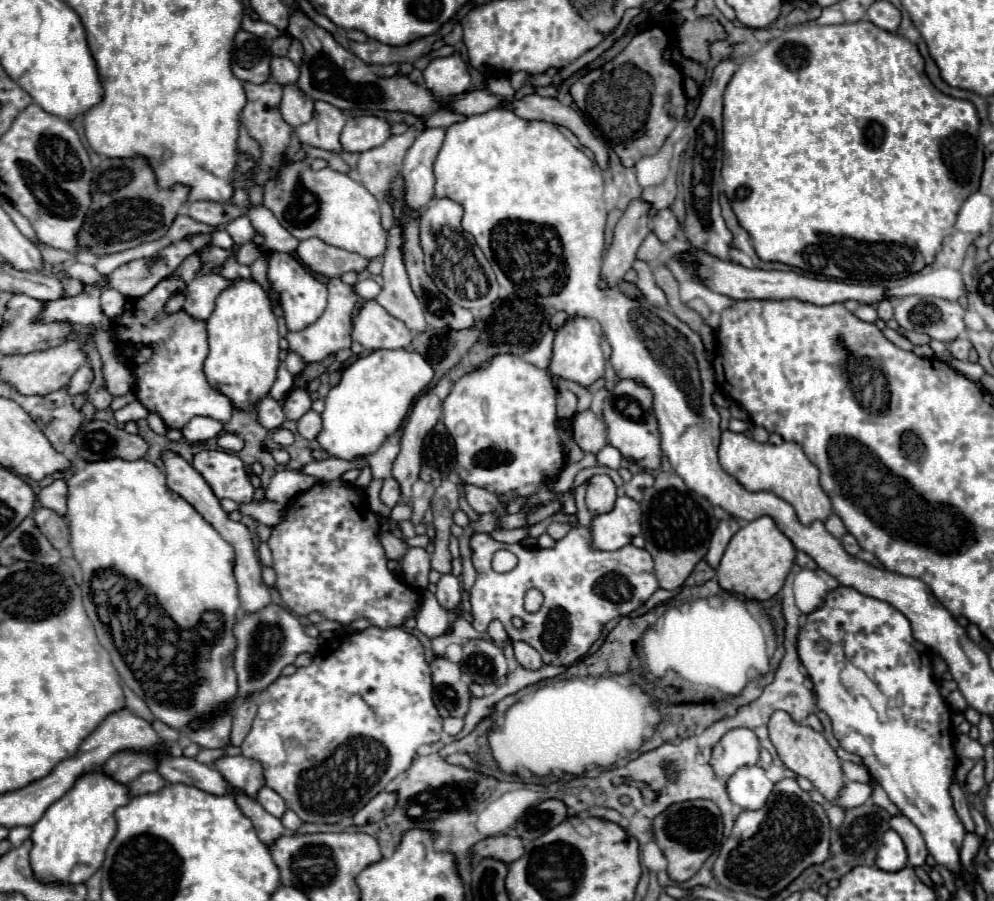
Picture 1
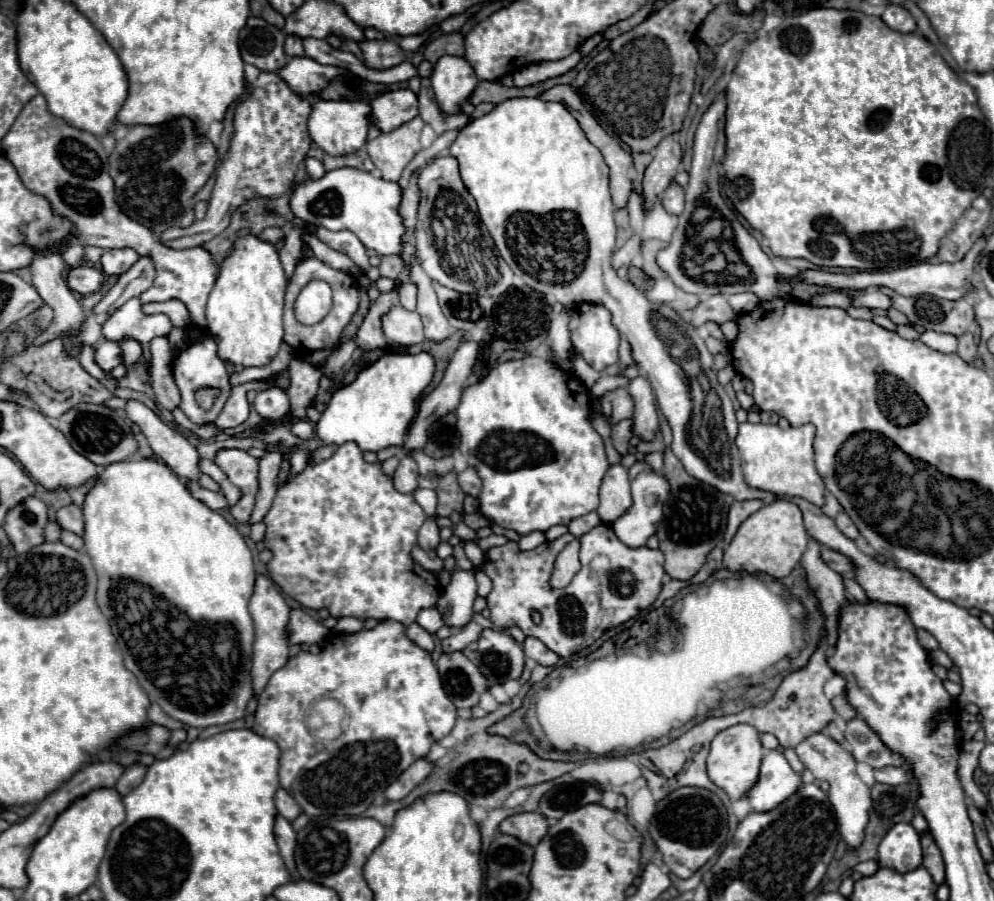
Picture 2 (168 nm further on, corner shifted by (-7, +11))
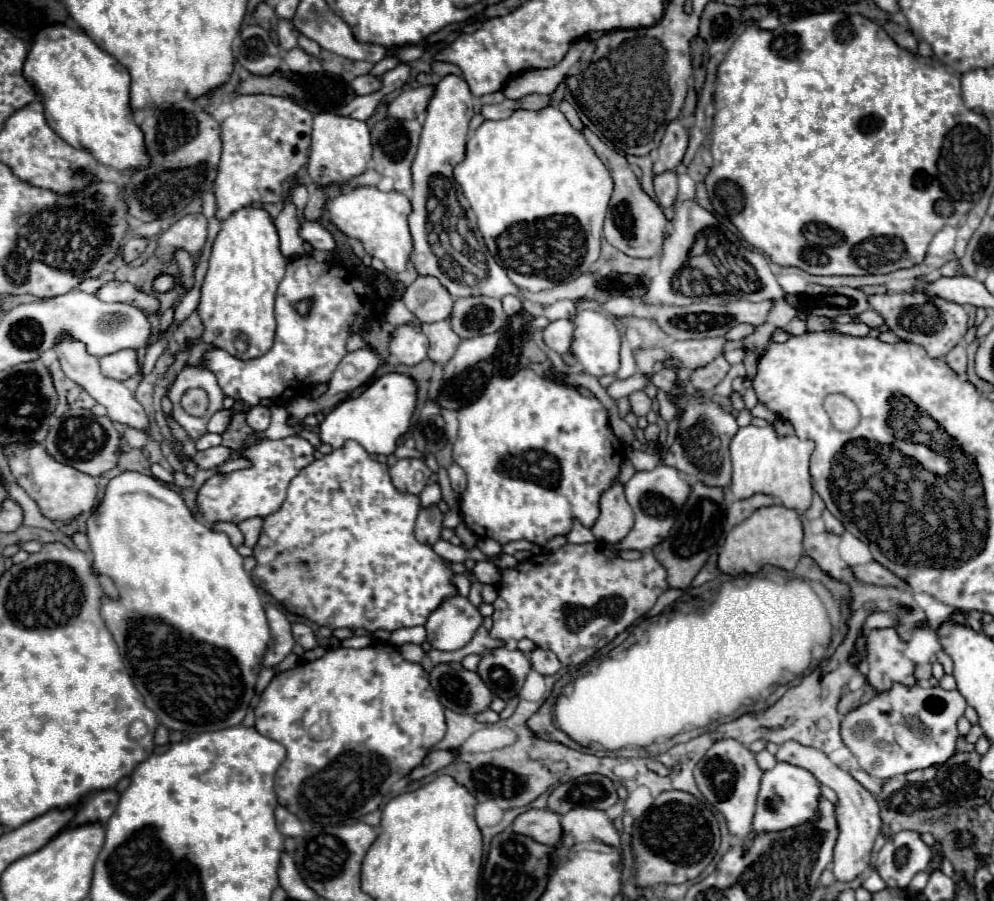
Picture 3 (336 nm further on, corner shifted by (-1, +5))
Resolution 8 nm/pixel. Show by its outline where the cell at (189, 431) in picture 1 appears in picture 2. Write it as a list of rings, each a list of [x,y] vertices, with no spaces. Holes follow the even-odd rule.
[[[265,379],[265,381],[249,381],[238,386],[234,386],[231,390],[231,397],[227,399],[219,419],[215,421],[217,427],[221,429],[231,429],[241,425],[247,417],[249,417],[249,403],[247,401],[247,393],[249,391],[259,391],[259,389],[267,389],[273,385],[273,379]]]

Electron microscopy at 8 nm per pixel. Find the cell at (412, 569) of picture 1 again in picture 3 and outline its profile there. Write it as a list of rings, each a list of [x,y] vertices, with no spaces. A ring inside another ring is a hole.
[[[437,505],[421,509],[417,517],[417,525],[415,525],[417,541],[425,545],[435,545],[441,535],[441,521],[443,521],[443,515]]]

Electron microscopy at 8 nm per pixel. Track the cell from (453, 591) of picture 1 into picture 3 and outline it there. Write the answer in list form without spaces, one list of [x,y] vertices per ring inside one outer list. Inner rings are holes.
[[[461,595],[445,599],[427,619],[427,641],[433,649],[455,651],[467,645],[481,625],[481,615],[475,605]]]

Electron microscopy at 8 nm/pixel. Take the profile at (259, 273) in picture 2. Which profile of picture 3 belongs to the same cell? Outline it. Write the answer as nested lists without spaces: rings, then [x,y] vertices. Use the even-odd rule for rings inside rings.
[[[245,207],[235,211],[229,219],[225,219],[211,247],[209,269],[201,285],[201,303],[197,307],[203,323],[203,341],[207,345],[221,345],[221,349],[233,353],[233,357],[241,357],[241,361],[265,355],[273,345],[275,293],[277,293],[277,285],[285,275],[285,265],[287,259],[279,251],[279,237],[273,219],[269,217],[267,211]]]

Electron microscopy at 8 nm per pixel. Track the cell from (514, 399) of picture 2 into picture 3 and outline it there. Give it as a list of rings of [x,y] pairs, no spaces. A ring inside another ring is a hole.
[[[521,369],[511,377],[493,377],[489,381],[489,385],[485,387],[483,395],[475,403],[471,403],[459,411],[459,435],[457,435],[457,441],[453,445],[453,461],[467,475],[467,489],[461,495],[461,507],[459,507],[463,523],[477,537],[487,535],[487,537],[495,539],[499,545],[505,545],[509,541],[521,541],[521,539],[527,539],[535,545],[545,545],[555,535],[567,535],[571,531],[573,523],[581,523],[585,527],[591,527],[599,515],[599,497],[607,487],[611,487],[617,481],[619,465],[621,465],[623,455],[625,455],[621,441],[613,435],[613,431],[609,427],[605,411],[607,409],[599,403],[597,397],[583,397],[575,387],[551,381],[547,377],[539,377],[531,369]]]

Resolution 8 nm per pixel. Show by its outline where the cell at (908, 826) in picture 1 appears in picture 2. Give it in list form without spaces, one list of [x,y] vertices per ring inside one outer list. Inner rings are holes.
[[[921,835],[921,845],[923,845],[923,867],[931,873],[937,885],[945,883],[945,865],[939,847],[935,845],[931,835]]]

